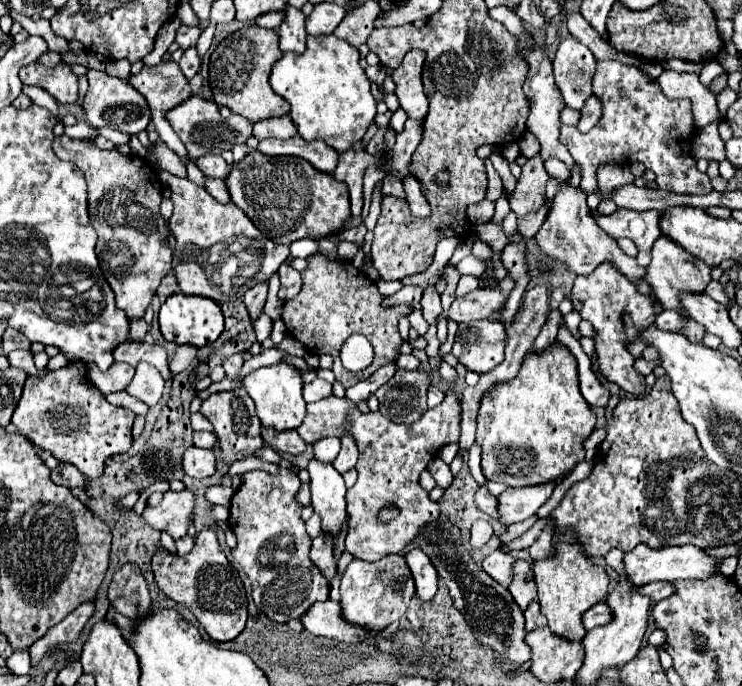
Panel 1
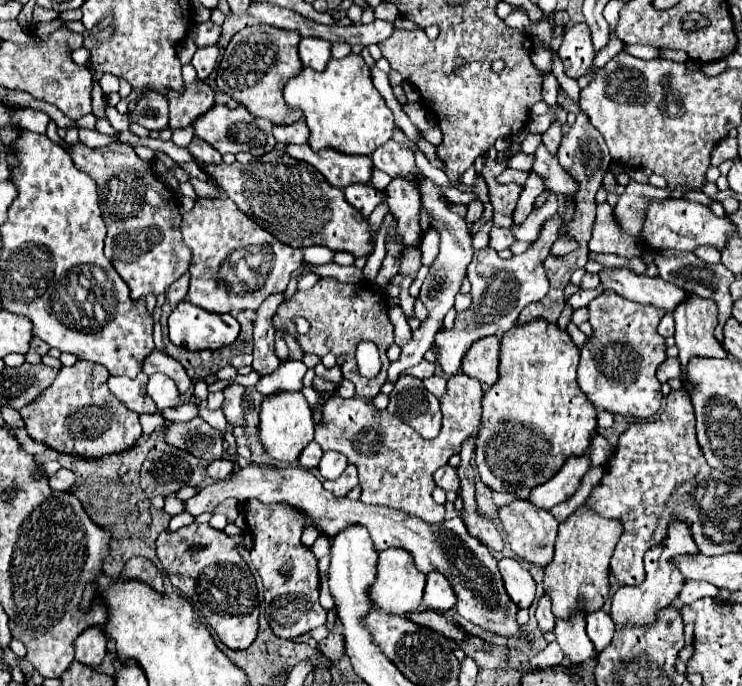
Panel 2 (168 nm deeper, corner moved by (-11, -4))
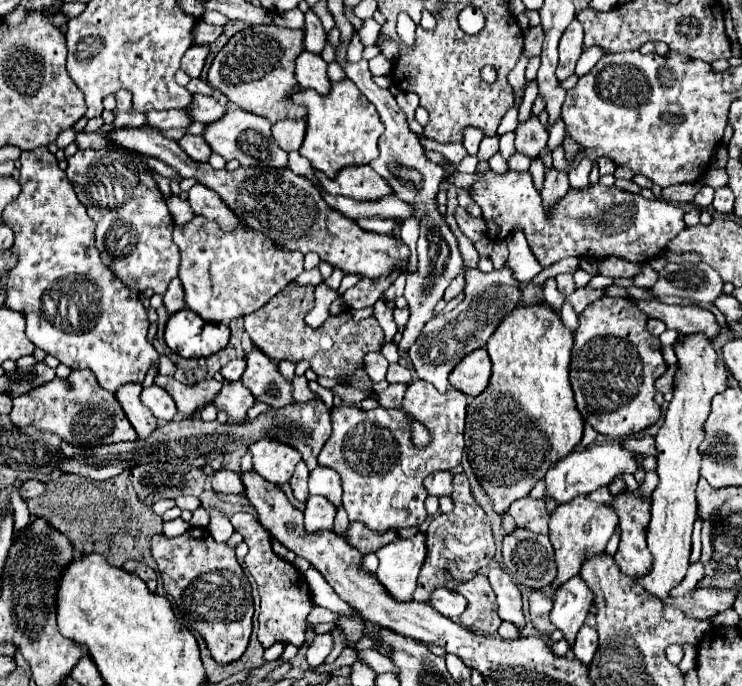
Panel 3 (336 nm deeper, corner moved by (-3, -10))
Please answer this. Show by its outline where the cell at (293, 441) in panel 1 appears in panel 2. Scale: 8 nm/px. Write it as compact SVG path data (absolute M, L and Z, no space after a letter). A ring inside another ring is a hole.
M310 442L310 444L302 450L298 462L300 462L302 466L306 466L306 468L316 468L318 462L320 462L320 458L322 458L320 446L316 446L316 442Z

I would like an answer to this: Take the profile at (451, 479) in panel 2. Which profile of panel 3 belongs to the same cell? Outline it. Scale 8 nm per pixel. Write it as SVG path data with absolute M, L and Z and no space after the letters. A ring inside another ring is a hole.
M434 472L424 480L424 488L432 496L450 496L452 494L452 472Z

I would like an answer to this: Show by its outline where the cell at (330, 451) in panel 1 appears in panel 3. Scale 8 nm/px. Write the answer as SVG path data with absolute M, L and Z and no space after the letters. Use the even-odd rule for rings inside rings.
M318 466L316 470L310 472L308 486L310 486L310 494L324 496L336 510L342 506L342 484L338 472Z

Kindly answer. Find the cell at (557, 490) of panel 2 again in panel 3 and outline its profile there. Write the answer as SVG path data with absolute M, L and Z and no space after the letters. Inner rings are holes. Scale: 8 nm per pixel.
M592 444L582 452L572 452L566 458L552 464L552 468L548 468L546 478L544 478L546 494L552 496L558 504L562 504L562 502L568 502L568 500L572 500L576 496L590 494L596 488L608 486L622 474L636 474L640 468L644 472L652 472L656 468L656 458L654 456L642 456L640 462L636 460L636 456L638 454L628 452L620 444Z

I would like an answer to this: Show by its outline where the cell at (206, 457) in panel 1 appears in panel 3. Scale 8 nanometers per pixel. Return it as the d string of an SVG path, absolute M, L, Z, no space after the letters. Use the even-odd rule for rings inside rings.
M220 470L214 474L212 478L212 488L216 492L222 492L222 494L240 494L242 492L242 484L240 484L240 478L236 472L230 472L230 470Z

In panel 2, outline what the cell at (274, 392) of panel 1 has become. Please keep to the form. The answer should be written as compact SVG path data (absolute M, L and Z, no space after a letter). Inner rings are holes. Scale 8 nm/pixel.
M274 392L268 394L260 410L260 440L266 452L278 462L294 462L300 450L314 438L314 416L302 392Z

